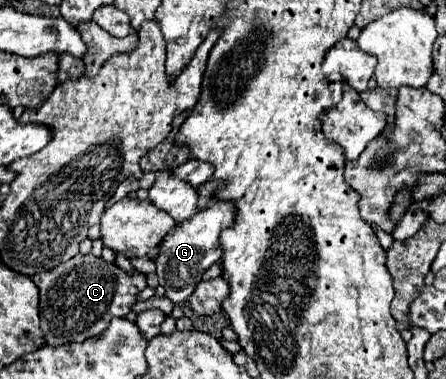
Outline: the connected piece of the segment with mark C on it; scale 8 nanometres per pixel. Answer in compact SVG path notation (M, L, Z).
M76 254L70 262L62 262L54 270L46 270L46 274L36 274L34 284L40 290L40 328L44 332L44 344L60 346L90 340L106 330L112 318L126 318L132 312L132 306L138 302L138 292L146 288L146 274L142 272L126 272L116 262L106 262L100 256L92 254Z

